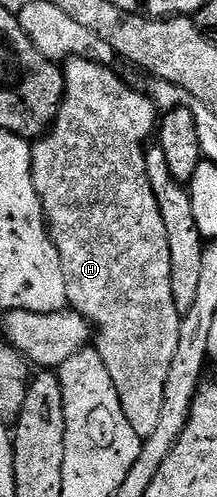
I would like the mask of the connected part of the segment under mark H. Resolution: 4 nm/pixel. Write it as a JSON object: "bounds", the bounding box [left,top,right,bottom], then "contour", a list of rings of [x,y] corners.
{"bounds":[32,57,182,437],"contour":[[[73,57],[63,66],[64,101],[56,116],[56,124],[32,145],[32,178],[34,187],[40,196],[44,208],[44,217],[48,221],[48,231],[52,241],[58,247],[58,255],[62,259],[62,275],[66,279],[67,304],[75,312],[82,314],[94,330],[94,348],[106,363],[106,371],[110,371],[110,379],[114,379],[114,387],[118,391],[118,399],[122,403],[122,415],[130,422],[130,427],[139,437],[154,435],[162,412],[162,398],[166,392],[166,378],[170,375],[170,363],[174,360],[174,351],[178,351],[178,331],[182,314],[174,303],[174,287],[170,283],[172,268],[170,267],[170,239],[166,231],[166,223],[162,219],[162,211],[158,209],[158,199],[154,195],[154,187],[150,185],[150,175],[146,169],[148,140],[153,140],[158,129],[158,110],[147,92],[139,93],[131,89],[118,74],[115,68],[102,65],[99,61],[90,61],[87,57]]]}

